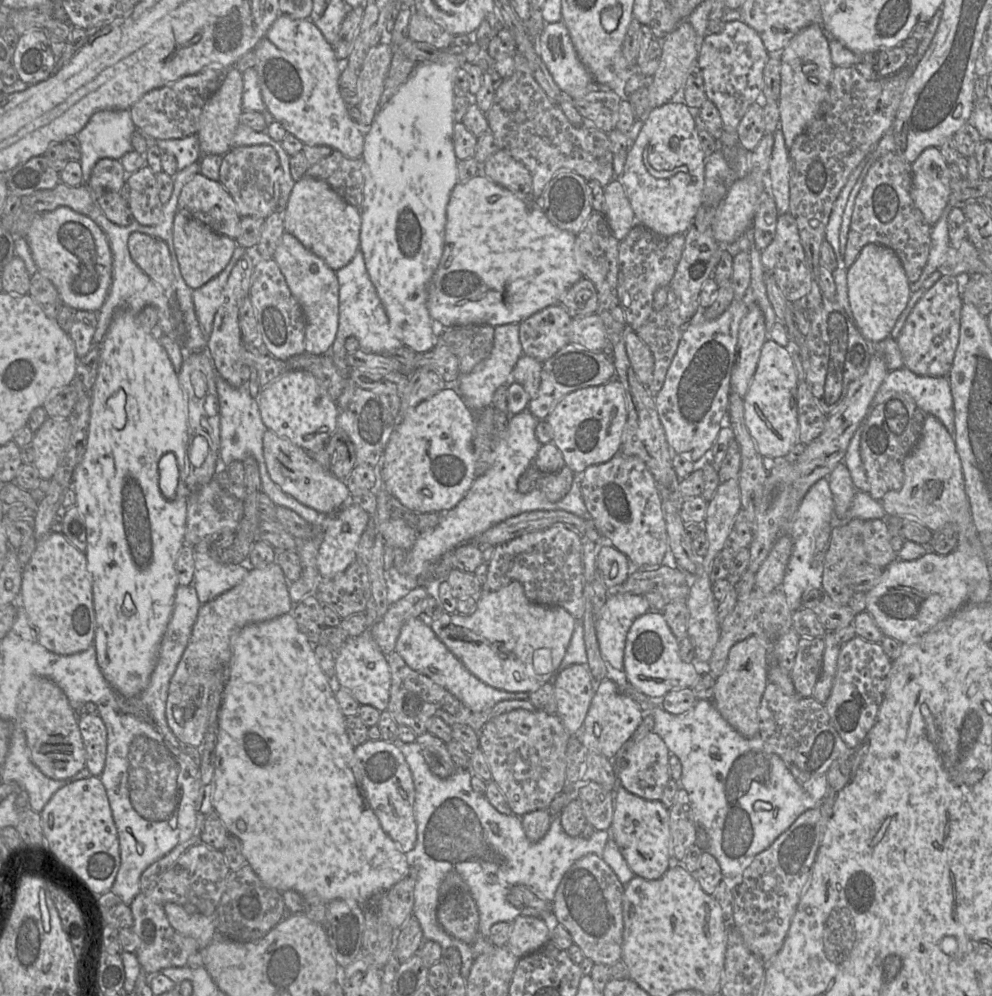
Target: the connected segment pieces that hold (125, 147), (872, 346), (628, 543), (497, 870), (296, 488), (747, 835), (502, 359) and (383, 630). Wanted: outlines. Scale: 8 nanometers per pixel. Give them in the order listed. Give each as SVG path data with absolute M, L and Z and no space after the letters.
M101 110L91 116L76 135L81 145L83 184L88 183L98 160L120 160L133 150L131 136L136 130L129 110Z
M921 288L914 293L911 293L906 308L897 319L889 337L879 342L866 340L870 354L882 357L886 363L888 371L904 367L902 355L897 345L896 339L900 335L906 319L912 311L913 307L925 292L926 289Z
M618 451L609 461L587 467L582 473L581 491L598 533L609 538L613 542L612 546L624 553L631 564L641 567L662 563L670 549L662 500L659 486L642 459Z
M397 740L393 743L402 752L415 787L417 840L414 849L406 853L409 866L414 866L418 874L412 915L419 921L425 940L436 941L443 949L455 947L459 950L462 958L460 975L467 980L474 960L472 947L449 935L437 920L440 887L445 877L451 871L461 876L477 905L479 931L488 938L494 924L513 922L518 916L524 916L523 908L516 908L507 900L514 886L531 887L545 900L553 902L556 890L570 867L588 854L602 857L611 834L609 830L595 830L588 839L571 837L563 830L558 815L552 818L546 835L538 842L531 842L519 816L500 813L485 794L472 789L471 769L457 768L451 776L439 778L431 772L416 741L404 743Z
M268 429L263 435L263 456L271 479L283 492L324 516L333 516L352 497L345 481L324 469L306 450Z
M712 699L697 700L689 711L682 714L671 714L662 706L654 707L648 713L654 719L653 731L681 762L679 784L689 795L696 832L697 826L701 826L707 833L708 846L705 851L717 859L723 880L730 881L733 888L757 854L767 849L803 812L820 806L829 793L826 774L799 783L761 737L746 738L732 728L716 709Z
M517 323L496 326L493 349L490 355L477 364L470 373L461 375L457 381L457 390L473 413L479 413L484 408L491 406L496 390L501 385L511 382L512 371L520 356L523 355L519 328Z
M418 586L407 595L392 603L386 613L371 628L370 632L380 650L386 656L395 651L396 641L402 626L411 618L421 615L429 592Z

